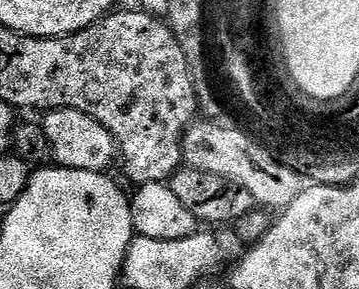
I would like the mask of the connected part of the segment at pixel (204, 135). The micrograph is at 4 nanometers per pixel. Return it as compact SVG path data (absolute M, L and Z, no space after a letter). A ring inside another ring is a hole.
M198 119L185 132L184 164L195 171L211 171L211 175L223 175L223 179L233 181L251 191L258 206L266 205L261 207L280 211L298 198L305 187L304 180L300 173L283 164L279 158L268 152L256 136L254 137L248 137L243 130L232 129L229 125L216 125L213 121Z

